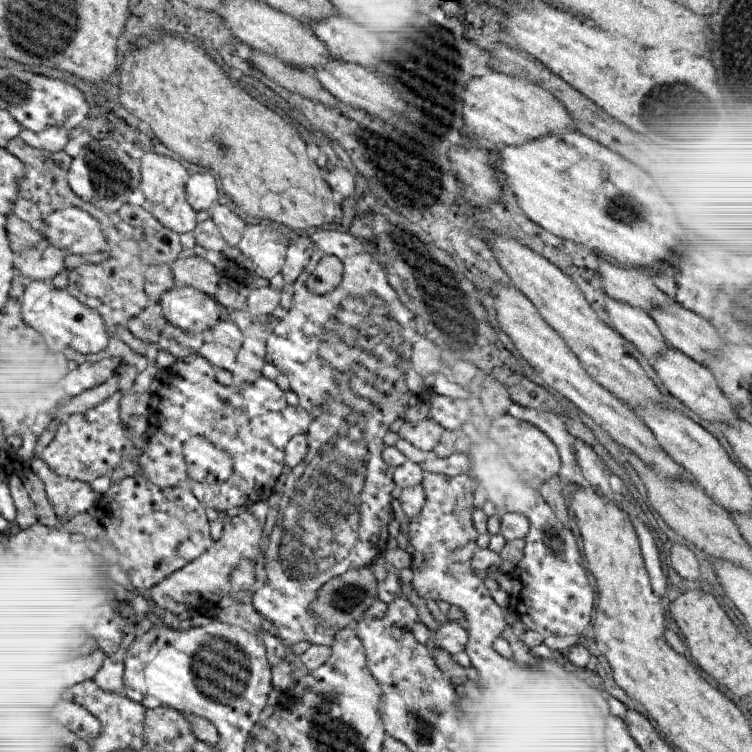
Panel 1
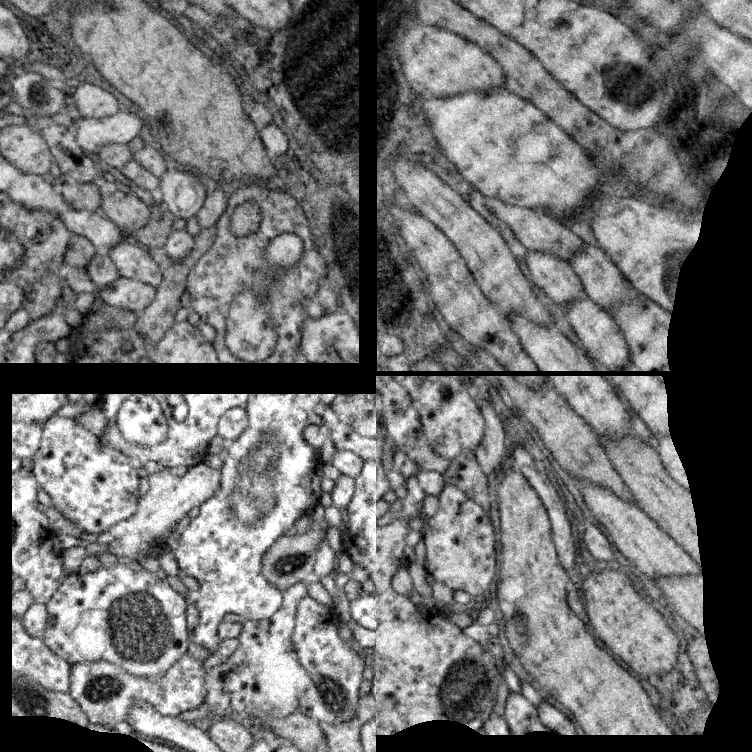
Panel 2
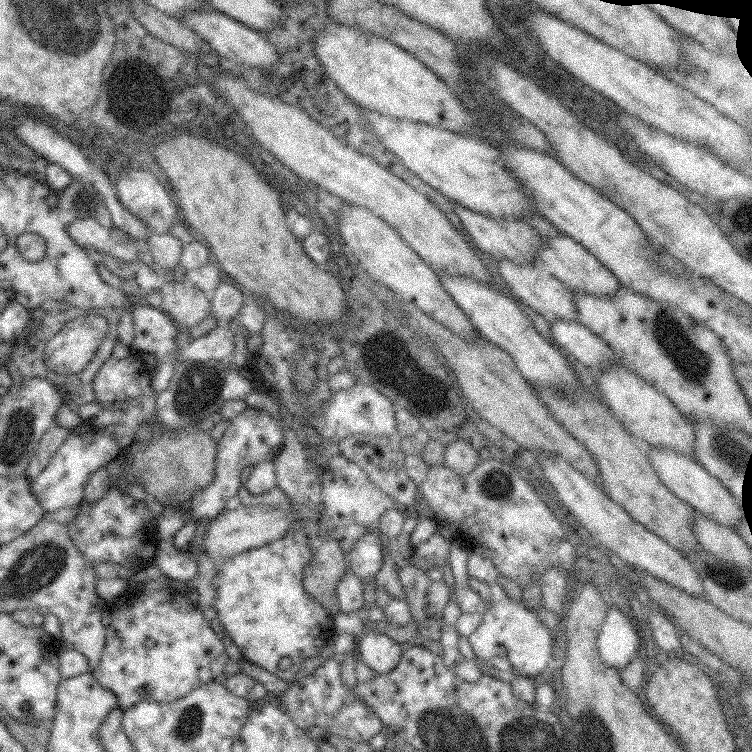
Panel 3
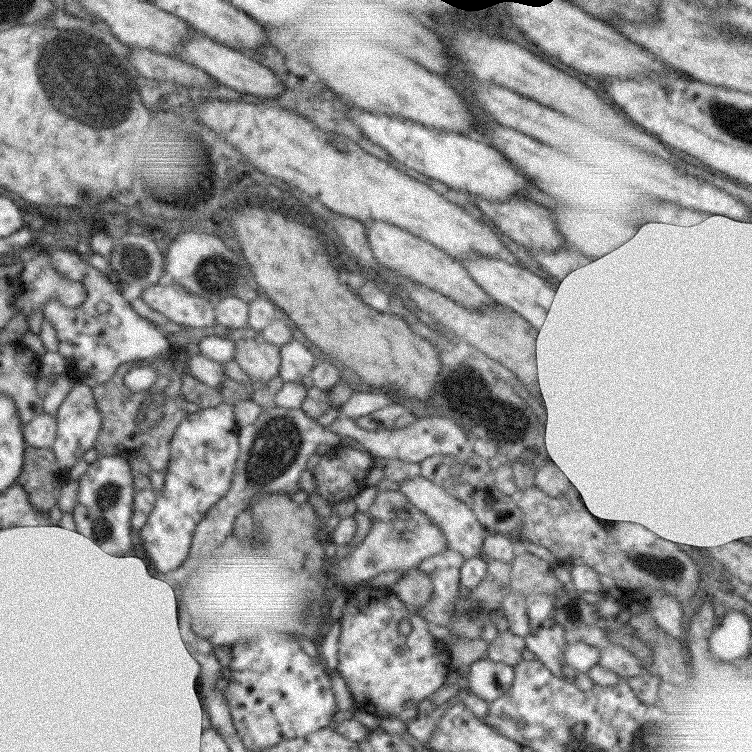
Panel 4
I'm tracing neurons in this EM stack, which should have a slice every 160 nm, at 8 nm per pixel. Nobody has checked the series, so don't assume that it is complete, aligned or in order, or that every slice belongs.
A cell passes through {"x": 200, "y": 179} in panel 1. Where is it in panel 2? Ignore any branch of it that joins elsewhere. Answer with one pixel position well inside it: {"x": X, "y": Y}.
{"x": 122, "y": 127}

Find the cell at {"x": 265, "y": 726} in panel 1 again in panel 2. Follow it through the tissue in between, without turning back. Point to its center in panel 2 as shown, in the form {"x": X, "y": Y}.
{"x": 264, "y": 676}

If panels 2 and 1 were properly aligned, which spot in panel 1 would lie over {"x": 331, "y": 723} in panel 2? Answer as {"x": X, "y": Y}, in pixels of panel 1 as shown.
{"x": 418, "y": 746}

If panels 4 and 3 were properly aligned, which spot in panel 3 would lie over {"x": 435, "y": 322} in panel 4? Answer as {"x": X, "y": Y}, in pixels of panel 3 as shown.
{"x": 369, "y": 296}

